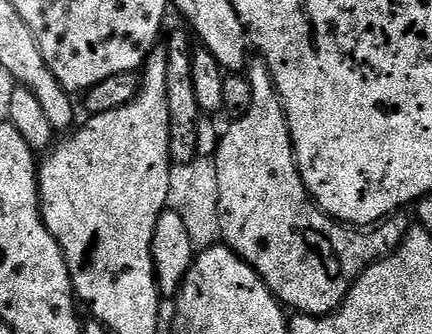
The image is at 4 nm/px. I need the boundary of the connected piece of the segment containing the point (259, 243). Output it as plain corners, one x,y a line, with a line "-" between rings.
251,59
248,79
254,88
250,108
235,119
238,121
227,132
225,129
213,157
220,184
221,239
225,247
231,248
243,262
253,266
279,304
287,309
295,308
295,313
304,316
327,316
329,312
335,312
342,307
344,298
350,293
350,287
357,282
364,269
381,260
383,256
393,253
401,245
406,238
407,229
398,228
394,218
387,219
377,230
366,231
340,224
327,216
315,204
314,197
302,180
298,160
294,157
294,143
286,121
286,109
265,60

